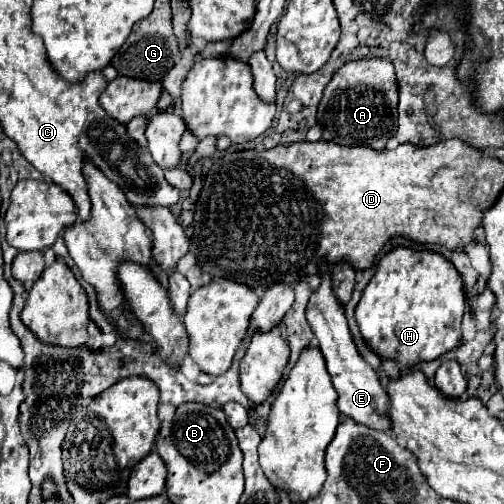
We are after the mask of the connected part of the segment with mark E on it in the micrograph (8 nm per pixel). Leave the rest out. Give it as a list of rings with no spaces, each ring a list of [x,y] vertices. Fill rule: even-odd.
[[[320,263],[320,287],[312,291],[308,307],[306,307],[306,319],[314,331],[314,335],[318,337],[318,347],[326,359],[328,365],[328,373],[332,377],[332,385],[338,393],[338,409],[340,413],[344,413],[346,417],[354,419],[360,425],[378,429],[378,431],[390,431],[390,419],[388,419],[388,393],[382,389],[378,375],[374,373],[374,369],[360,357],[360,353],[356,351],[356,345],[352,341],[350,329],[348,329],[348,321],[344,315],[344,307],[340,305],[340,301],[336,299],[336,295],[332,295],[332,279],[330,279],[330,267],[324,267],[324,263]]]

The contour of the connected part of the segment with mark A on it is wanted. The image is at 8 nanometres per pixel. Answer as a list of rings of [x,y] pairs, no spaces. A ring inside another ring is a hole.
[[[356,59],[340,67],[318,105],[318,123],[326,141],[382,151],[398,129],[398,85],[390,59]]]

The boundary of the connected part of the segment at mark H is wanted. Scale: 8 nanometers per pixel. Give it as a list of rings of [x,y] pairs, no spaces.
[[[396,247],[384,255],[376,267],[376,275],[366,285],[362,299],[356,307],[356,323],[366,345],[384,359],[398,363],[400,371],[418,365],[420,361],[434,361],[446,351],[460,345],[462,339],[462,315],[466,311],[466,297],[462,289],[462,277],[456,267],[434,251],[412,251]]]

